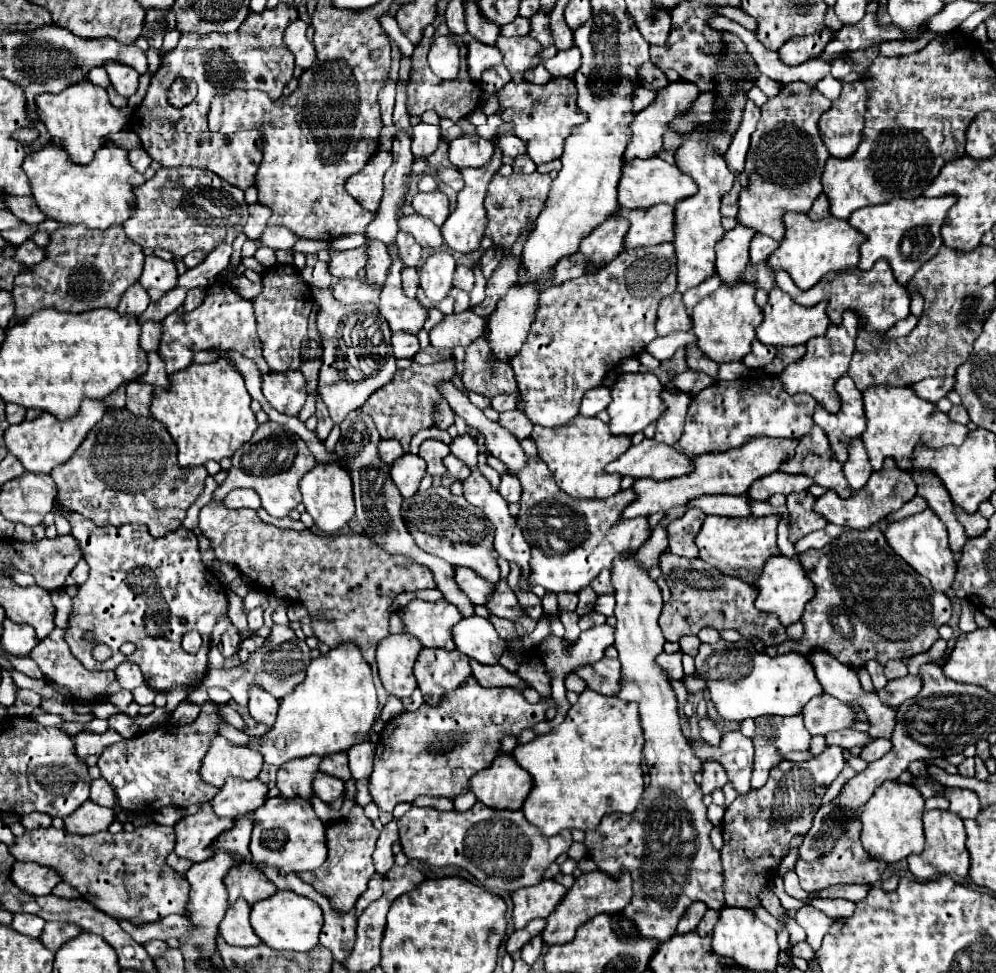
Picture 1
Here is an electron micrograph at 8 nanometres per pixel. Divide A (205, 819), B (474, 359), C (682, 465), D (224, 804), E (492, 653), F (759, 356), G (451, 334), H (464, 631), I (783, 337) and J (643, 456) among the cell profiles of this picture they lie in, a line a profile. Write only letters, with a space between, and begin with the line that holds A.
A
B
C J
D
E H
F
G
I

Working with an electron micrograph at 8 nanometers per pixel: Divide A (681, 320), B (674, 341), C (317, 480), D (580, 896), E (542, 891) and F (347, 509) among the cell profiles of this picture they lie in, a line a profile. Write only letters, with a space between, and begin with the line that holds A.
A
B
C F
D
E

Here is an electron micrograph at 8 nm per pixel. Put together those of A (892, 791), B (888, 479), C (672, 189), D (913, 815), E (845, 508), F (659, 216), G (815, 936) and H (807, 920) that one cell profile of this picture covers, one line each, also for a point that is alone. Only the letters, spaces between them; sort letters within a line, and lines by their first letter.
A D
B E
C
F
G H

